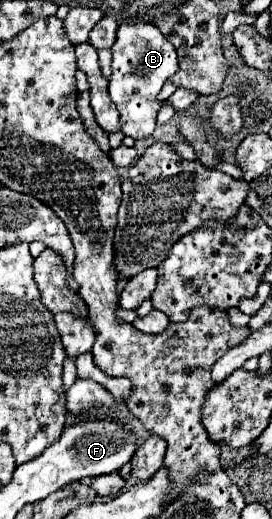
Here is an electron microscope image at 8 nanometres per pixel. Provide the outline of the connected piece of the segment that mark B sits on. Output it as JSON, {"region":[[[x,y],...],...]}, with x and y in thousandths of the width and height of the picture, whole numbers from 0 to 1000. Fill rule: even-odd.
{"region":[[[452,42],[430,54],[430,73],[415,85],[415,143],[401,150],[401,185],[445,216],[452,258],[496,270],[540,266],[570,250],[577,216],[592,197],[577,181],[592,177],[599,158],[651,139],[651,100],[636,85],[585,62],[577,50],[533,42]]]}

